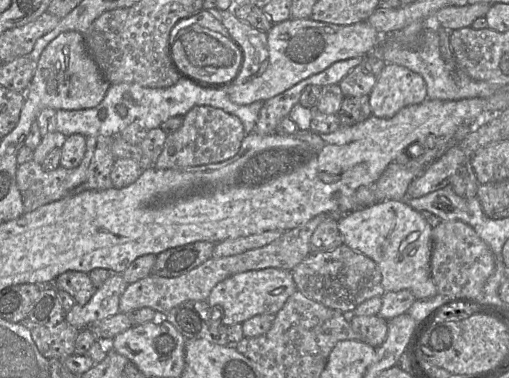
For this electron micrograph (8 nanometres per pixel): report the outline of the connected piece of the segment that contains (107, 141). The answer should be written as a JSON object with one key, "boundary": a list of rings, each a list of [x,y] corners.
{"boundary":[[[97,135],[85,138],[86,152],[80,165],[76,168],[67,169],[59,166],[55,170],[46,171],[41,164],[36,163],[34,160],[18,166],[16,181],[21,193],[24,213],[34,211],[48,203],[78,195],[84,191],[101,191],[113,187],[111,171],[115,161],[112,153],[114,137]]]}

